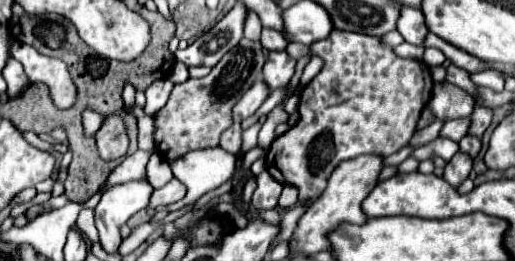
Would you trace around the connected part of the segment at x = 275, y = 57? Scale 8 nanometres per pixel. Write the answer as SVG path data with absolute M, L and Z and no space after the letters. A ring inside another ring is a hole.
M274 51L268 55L264 65L264 83L274 91L286 87L290 77L294 75L296 61L286 55L286 51Z

